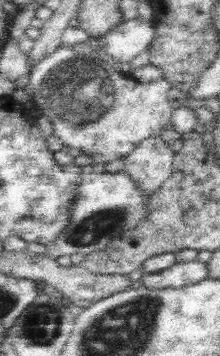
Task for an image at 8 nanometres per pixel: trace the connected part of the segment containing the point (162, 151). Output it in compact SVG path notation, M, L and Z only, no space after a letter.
M160 137L147 138L124 158L124 173L142 196L142 208L151 207L161 185L171 176L174 152Z

